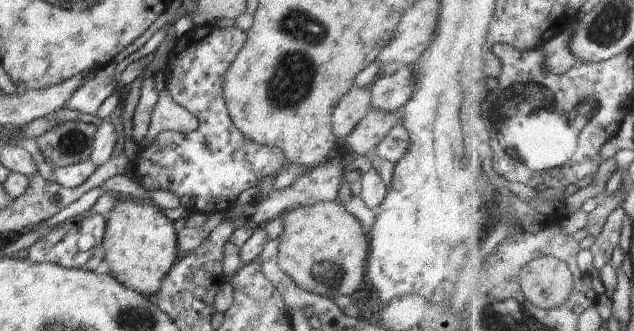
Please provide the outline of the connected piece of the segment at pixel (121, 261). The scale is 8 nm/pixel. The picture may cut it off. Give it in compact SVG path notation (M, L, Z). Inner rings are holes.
M130 200L119 201L106 218L103 236L104 258L112 275L122 286L155 298L163 280L181 256L173 221L154 206Z

